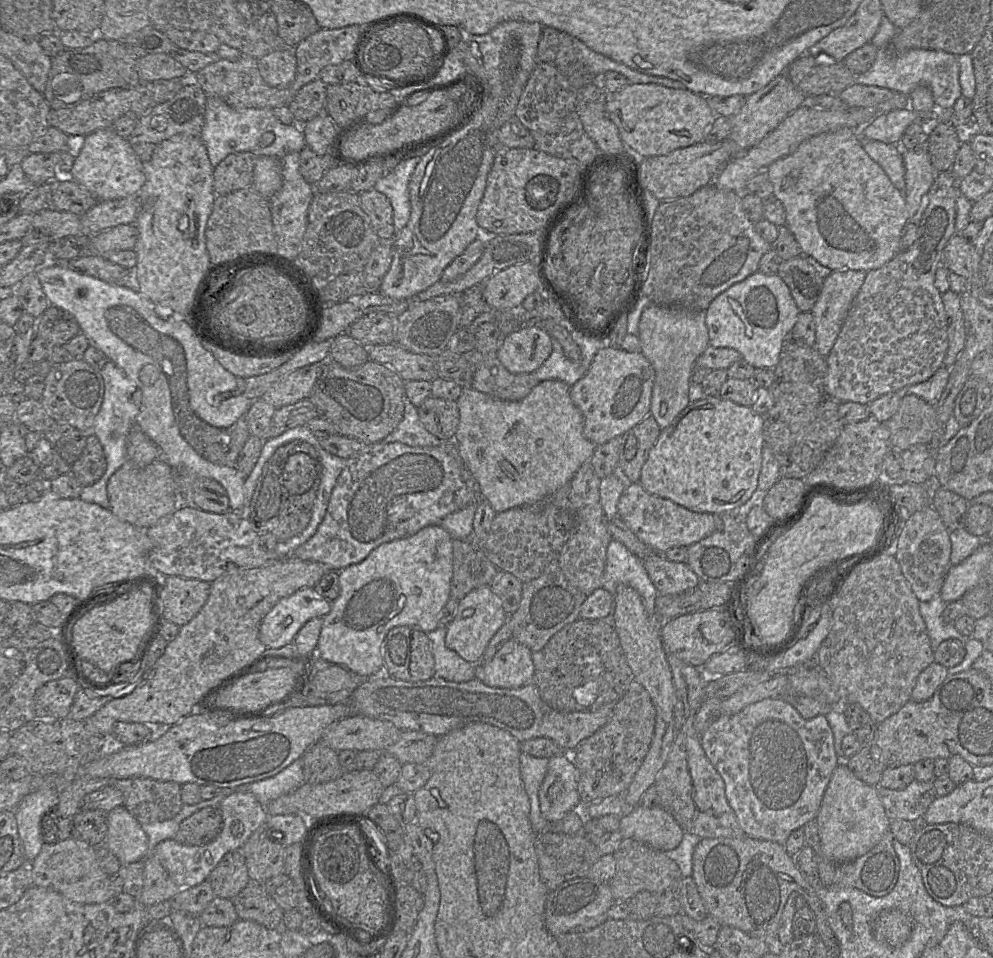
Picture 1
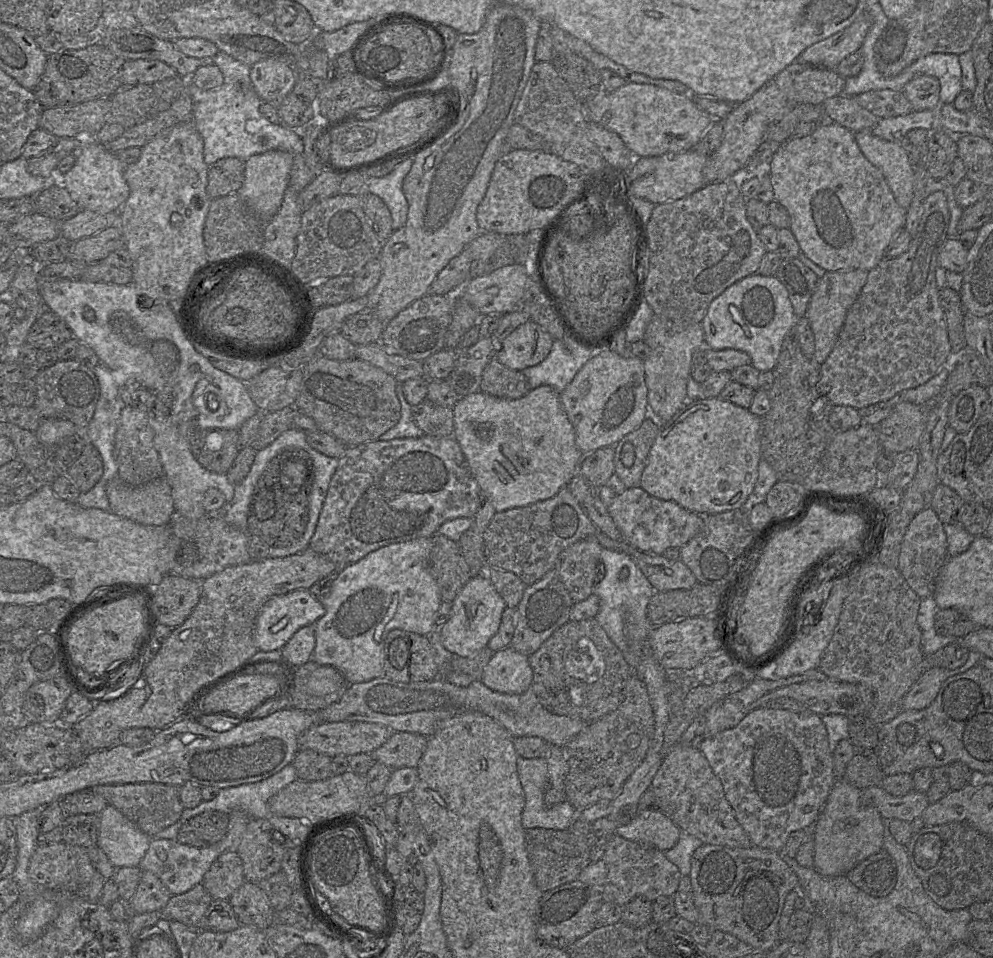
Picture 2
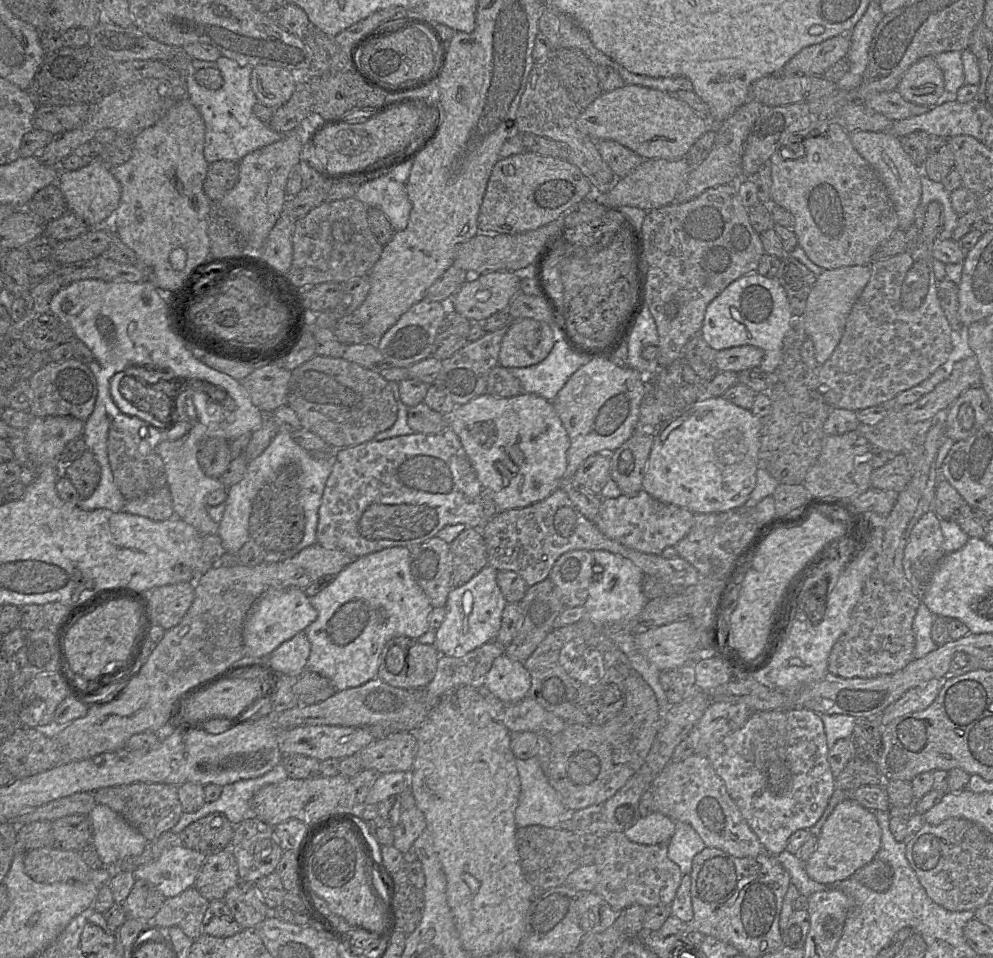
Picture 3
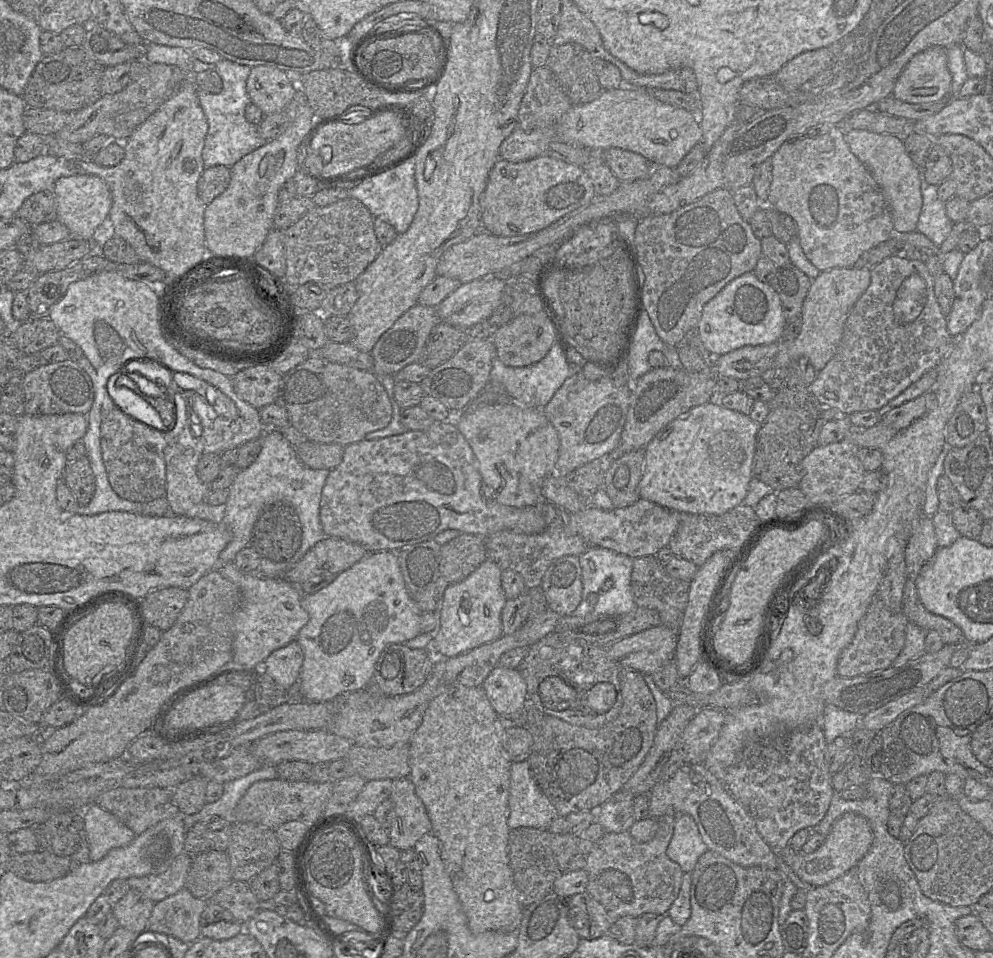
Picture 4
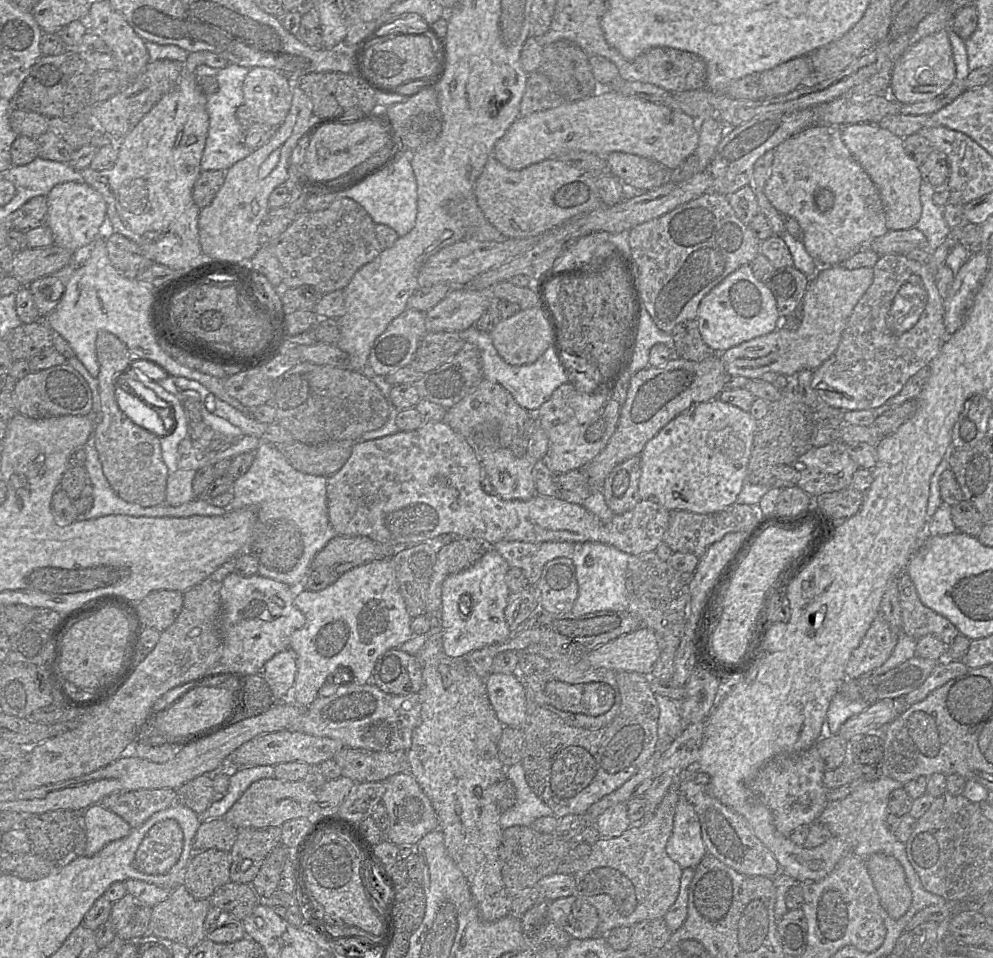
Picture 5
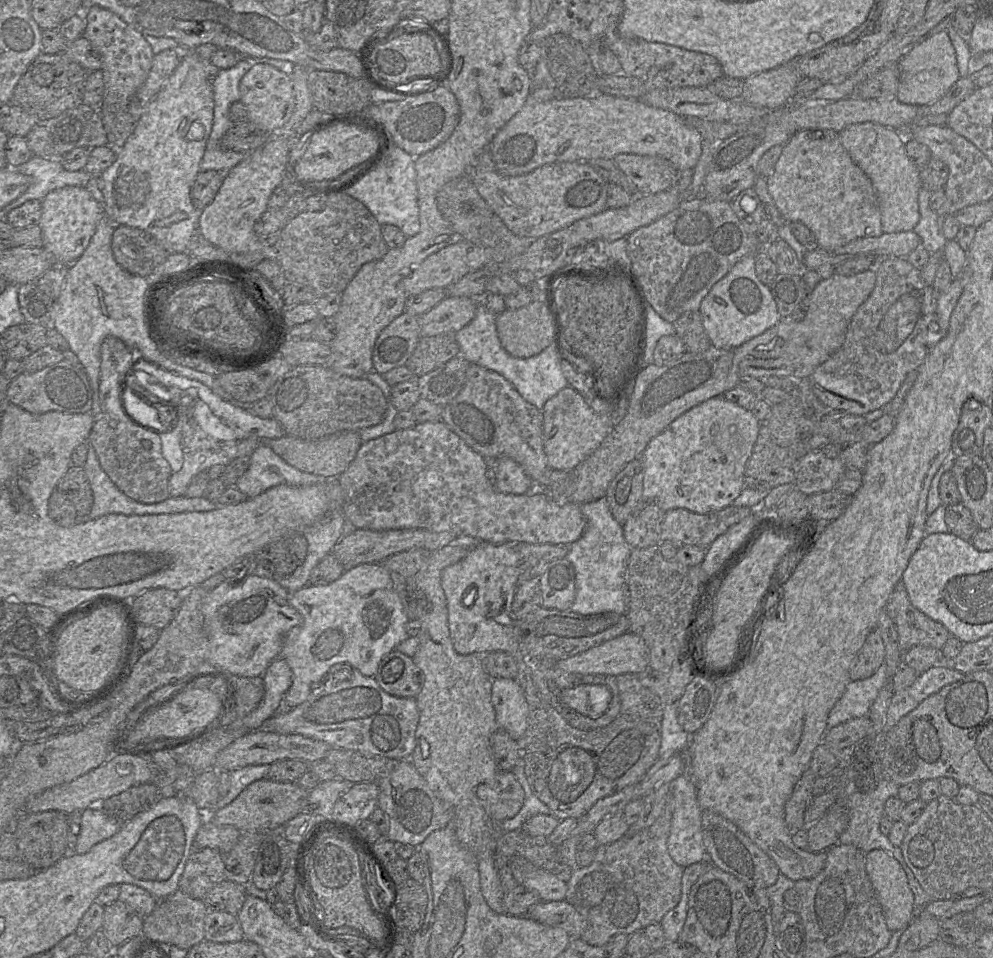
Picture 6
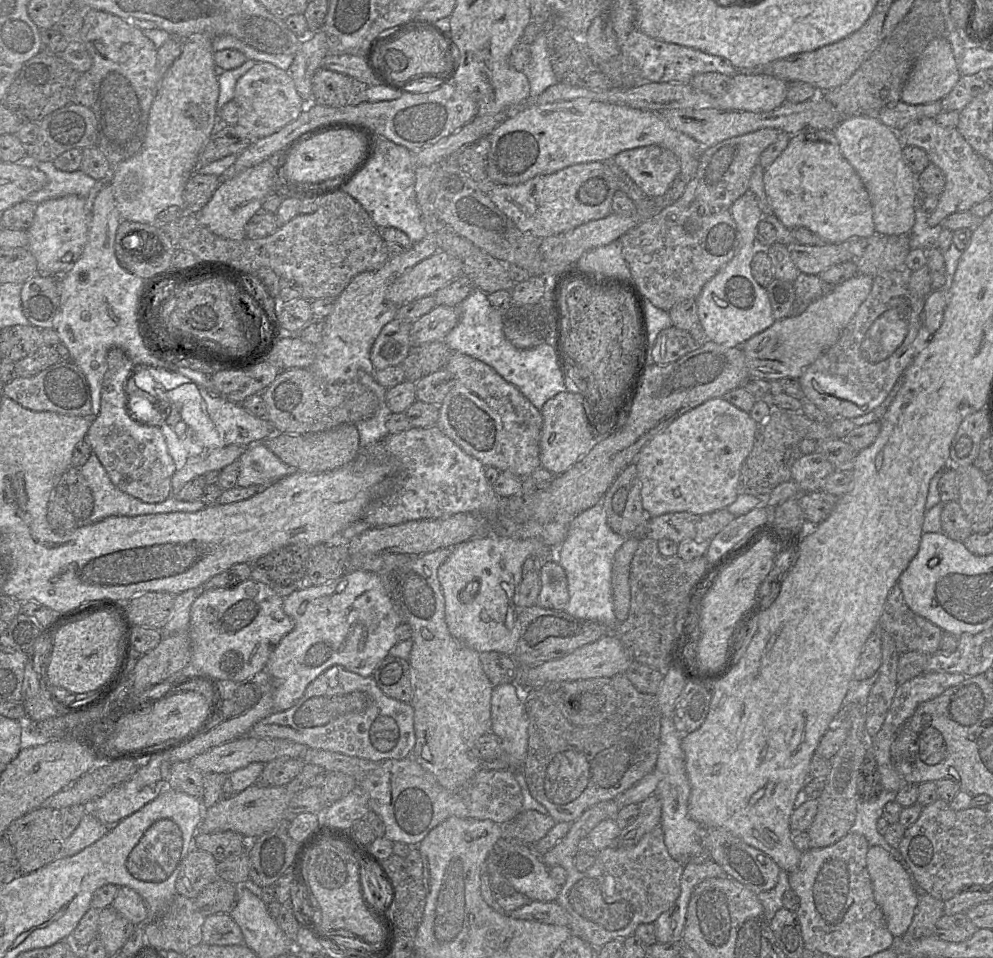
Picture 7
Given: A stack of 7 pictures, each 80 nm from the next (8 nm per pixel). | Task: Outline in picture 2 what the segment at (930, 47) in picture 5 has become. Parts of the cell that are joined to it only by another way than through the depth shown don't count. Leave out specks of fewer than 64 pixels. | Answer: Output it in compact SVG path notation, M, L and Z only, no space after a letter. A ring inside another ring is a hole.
M916 76L904 86L902 92L914 110L933 109L940 103L940 83L934 76Z

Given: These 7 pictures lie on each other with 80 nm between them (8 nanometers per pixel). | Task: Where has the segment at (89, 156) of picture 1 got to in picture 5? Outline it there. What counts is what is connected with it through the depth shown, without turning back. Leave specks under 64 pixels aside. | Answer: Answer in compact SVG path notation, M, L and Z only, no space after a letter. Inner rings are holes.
M65 182L55 185L46 198L46 225L52 231L54 244L74 254L83 254L97 238L99 228L107 216L103 196L85 182Z

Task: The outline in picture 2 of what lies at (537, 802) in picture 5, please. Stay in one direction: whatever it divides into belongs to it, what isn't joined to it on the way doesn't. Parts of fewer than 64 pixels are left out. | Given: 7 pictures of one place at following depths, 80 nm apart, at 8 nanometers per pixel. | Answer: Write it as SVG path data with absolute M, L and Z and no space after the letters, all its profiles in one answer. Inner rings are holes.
M543 757L517 758L517 773L525 794L521 816L524 828L568 830L577 818L578 811L568 801L552 807L544 803L544 793L549 787L547 762Z

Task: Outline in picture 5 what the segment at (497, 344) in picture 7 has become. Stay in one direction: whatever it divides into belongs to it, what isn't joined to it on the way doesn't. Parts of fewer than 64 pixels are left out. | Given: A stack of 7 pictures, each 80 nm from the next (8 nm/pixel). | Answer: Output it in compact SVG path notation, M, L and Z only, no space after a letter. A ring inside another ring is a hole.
M475 326L457 333L460 334L466 346L474 346L478 349L483 378L492 383L501 385L512 395L519 406L531 413L536 413L559 386L569 381L553 342L534 363L513 366L506 363L499 356L489 333L479 331Z

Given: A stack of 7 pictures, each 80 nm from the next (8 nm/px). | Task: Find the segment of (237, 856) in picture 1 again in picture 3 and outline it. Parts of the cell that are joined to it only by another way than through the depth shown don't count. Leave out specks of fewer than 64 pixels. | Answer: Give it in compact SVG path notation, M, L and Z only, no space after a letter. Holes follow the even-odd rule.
M229 848L207 856L196 878L194 887L210 902L214 900L223 900L226 893L239 882L237 862Z

